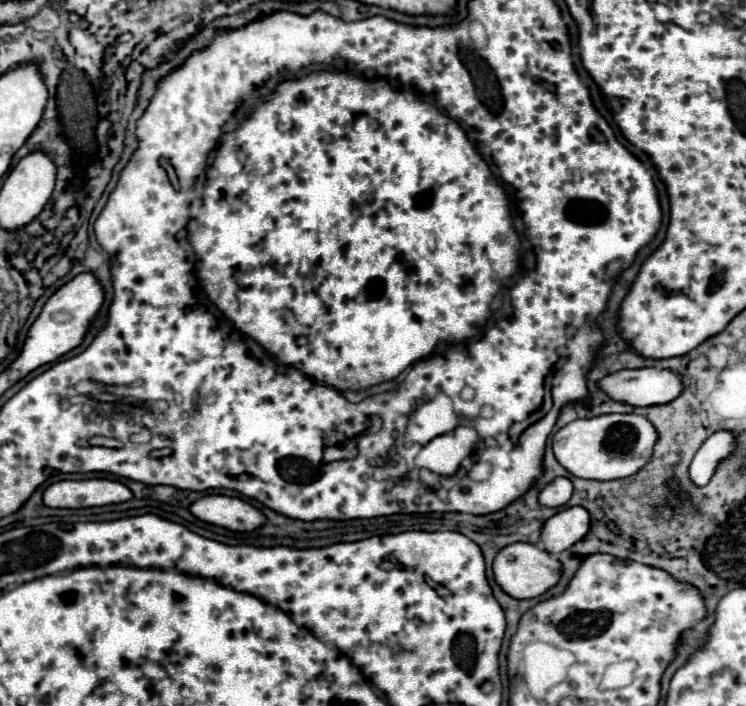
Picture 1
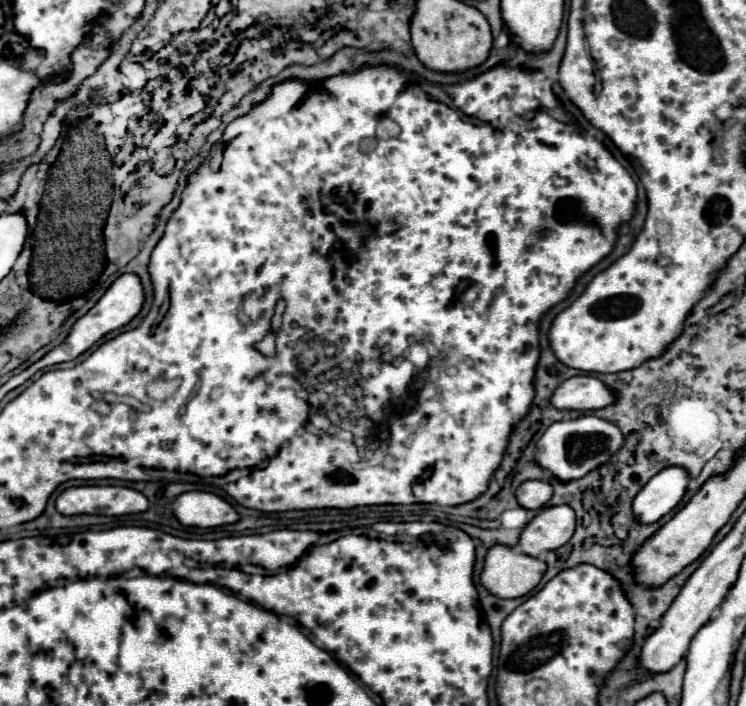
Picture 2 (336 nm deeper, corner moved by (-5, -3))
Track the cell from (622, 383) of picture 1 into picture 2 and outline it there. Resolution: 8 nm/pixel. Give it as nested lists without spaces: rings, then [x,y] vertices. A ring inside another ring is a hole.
[[[577,375],[561,383],[557,391],[553,393],[551,403],[557,409],[579,409],[579,411],[591,411],[591,409],[603,409],[617,401],[617,395],[613,389],[609,389],[603,381],[599,381],[593,375]]]

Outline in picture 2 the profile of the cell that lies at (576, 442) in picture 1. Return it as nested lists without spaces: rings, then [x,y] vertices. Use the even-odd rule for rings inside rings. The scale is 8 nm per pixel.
[[[583,415],[571,421],[557,421],[553,423],[545,435],[539,439],[535,449],[535,461],[551,471],[561,481],[573,481],[585,477],[589,471],[605,465],[611,461],[611,457],[623,447],[623,433],[621,429],[607,419],[595,417],[595,415]]]

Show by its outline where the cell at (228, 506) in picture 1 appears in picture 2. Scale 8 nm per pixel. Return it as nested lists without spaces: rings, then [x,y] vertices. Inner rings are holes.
[[[187,491],[173,501],[173,513],[183,525],[219,527],[237,523],[239,515],[225,499],[207,491]]]

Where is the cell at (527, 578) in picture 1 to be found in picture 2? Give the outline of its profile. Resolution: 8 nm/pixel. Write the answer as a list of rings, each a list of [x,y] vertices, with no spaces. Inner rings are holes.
[[[495,545],[485,557],[481,583],[501,599],[515,599],[531,593],[547,571],[545,561],[515,551],[517,549],[507,545]]]

